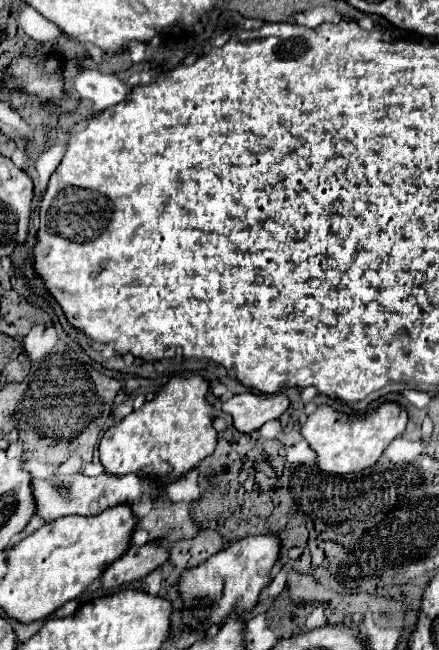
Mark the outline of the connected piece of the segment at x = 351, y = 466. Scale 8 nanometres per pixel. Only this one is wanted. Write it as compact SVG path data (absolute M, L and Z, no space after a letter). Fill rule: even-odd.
M384 402L368 416L344 414L328 404L322 404L314 414L308 416L300 432L304 440L312 446L312 450L318 454L318 466L322 470L334 474L350 474L374 466L382 452L388 448L388 444L404 432L406 424L408 412L396 402Z

